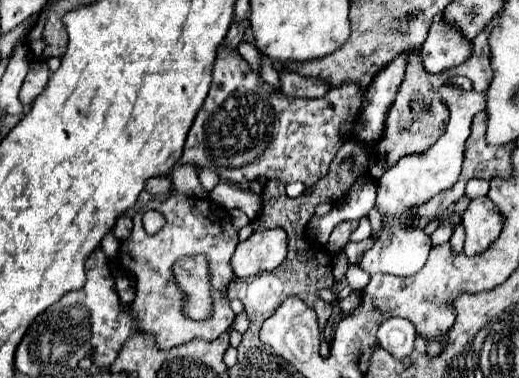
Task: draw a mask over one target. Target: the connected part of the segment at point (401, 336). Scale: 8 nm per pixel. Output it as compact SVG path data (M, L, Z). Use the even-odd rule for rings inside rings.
M389 318L377 332L381 348L385 348L397 360L405 360L413 352L415 328L405 318Z

